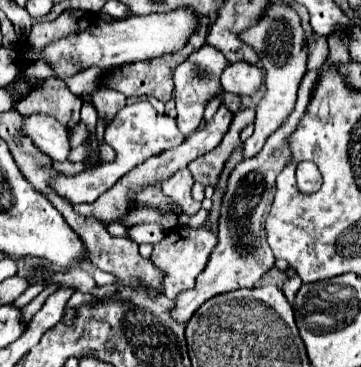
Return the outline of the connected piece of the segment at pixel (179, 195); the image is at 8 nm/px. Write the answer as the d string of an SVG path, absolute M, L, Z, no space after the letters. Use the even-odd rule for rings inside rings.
M182 168L180 172L176 172L174 176L170 176L162 184L164 194L170 196L172 200L176 200L182 206L184 214L188 214L188 216L196 214L200 210L200 202L192 200L192 196L190 196L192 184L194 184L194 180L192 180L192 174L190 174L188 168Z

